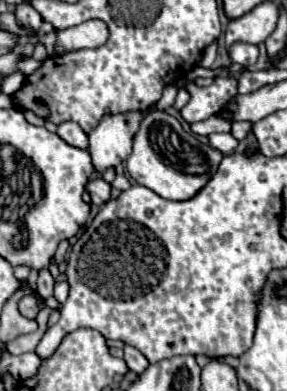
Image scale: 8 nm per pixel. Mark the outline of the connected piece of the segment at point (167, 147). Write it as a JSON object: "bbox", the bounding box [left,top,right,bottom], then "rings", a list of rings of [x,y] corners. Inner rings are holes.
{"bbox":[127,110,223,200],"rings":[[[157,110],[141,120],[141,126],[133,138],[133,150],[127,158],[127,172],[137,184],[151,188],[167,200],[189,200],[217,172],[221,158],[223,152],[199,142],[195,134],[183,130],[175,116]]]}

